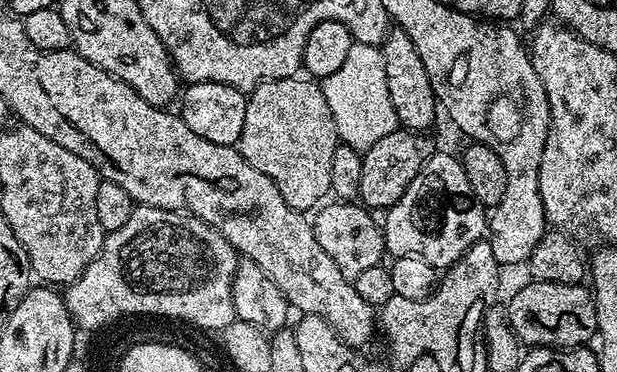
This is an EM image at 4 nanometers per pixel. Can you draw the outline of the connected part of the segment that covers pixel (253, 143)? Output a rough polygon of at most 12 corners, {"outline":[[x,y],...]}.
{"outline":[[298,75],[251,90],[235,148],[292,209],[330,196],[335,119]]}

